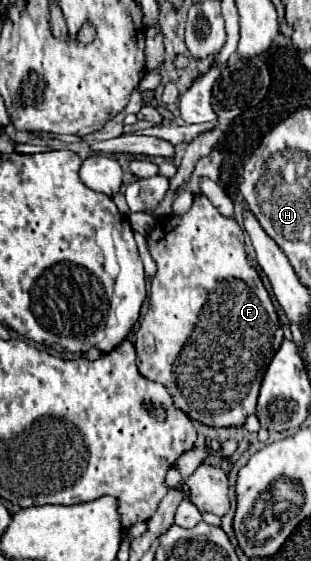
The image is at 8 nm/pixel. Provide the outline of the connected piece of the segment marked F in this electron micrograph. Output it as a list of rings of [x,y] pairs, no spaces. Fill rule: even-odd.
[[[195,194],[189,212],[159,220],[147,240],[159,270],[151,280],[149,310],[135,332],[139,372],[163,384],[173,404],[191,420],[213,428],[243,426],[245,418],[255,414],[261,380],[283,342],[283,330],[261,276],[247,262],[241,226],[235,218],[223,216],[205,194]],[[187,344],[191,344],[191,372],[177,372],[179,354],[183,354],[183,350],[185,354],[189,352],[189,348],[185,348]]]

